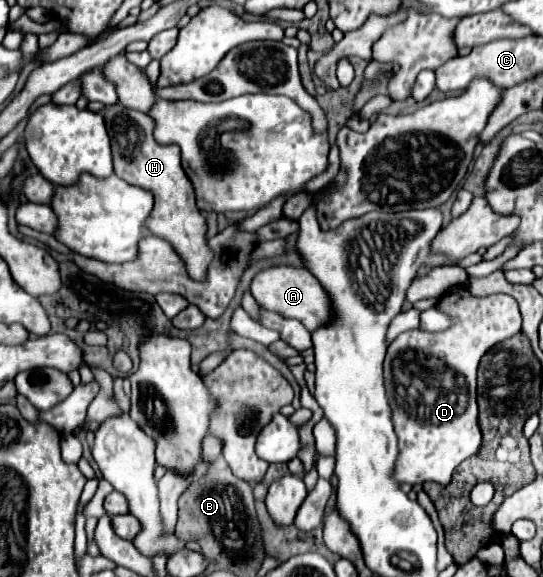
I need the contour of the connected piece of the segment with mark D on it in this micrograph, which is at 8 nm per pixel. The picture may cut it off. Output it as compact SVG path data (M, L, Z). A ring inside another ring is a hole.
M455 286L437 306L455 318L449 330L403 332L391 342L385 356L385 388L393 404L393 424L399 438L395 478L413 486L427 480L447 484L453 470L479 452L483 438L477 424L479 362L495 344L521 332L519 306L507 294L475 298L465 288ZM409 356L421 356L419 364L413 366L417 360ZM399 368L423 368L423 386L413 394L409 388L399 388Z

